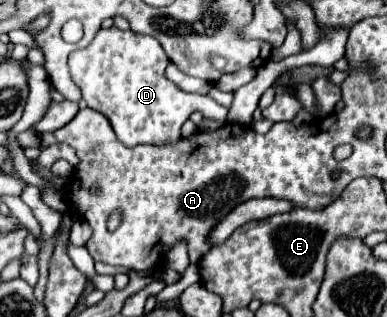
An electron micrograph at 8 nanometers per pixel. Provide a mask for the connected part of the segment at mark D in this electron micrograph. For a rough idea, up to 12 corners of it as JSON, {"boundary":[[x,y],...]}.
{"boundary":[[100,28],[68,58],[86,104],[124,146],[178,140],[194,110],[156,38]]}

